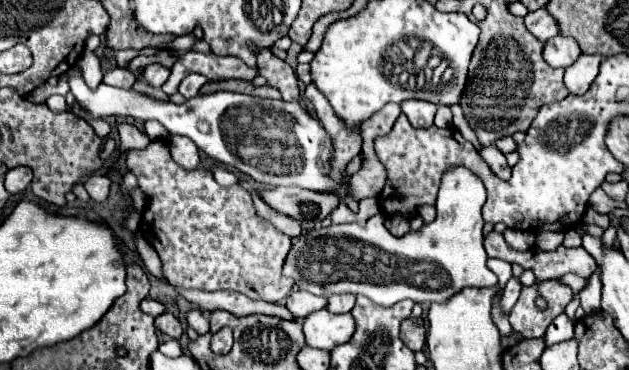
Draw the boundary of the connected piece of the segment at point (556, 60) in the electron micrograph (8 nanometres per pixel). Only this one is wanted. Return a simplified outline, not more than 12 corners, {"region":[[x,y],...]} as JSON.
{"region":[[568,36],[552,38],[544,60],[554,68],[572,66],[582,50]]}

